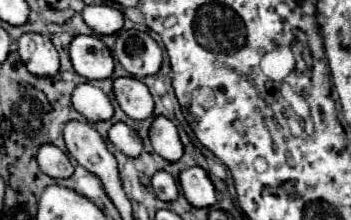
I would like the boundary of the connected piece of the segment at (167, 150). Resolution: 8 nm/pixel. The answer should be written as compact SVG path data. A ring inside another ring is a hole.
M157 116L151 124L151 132L149 132L149 138L151 138L151 144L153 144L153 150L163 156L165 160L169 162L175 162L181 158L183 154L183 144L179 140L179 134L177 134L177 128L175 124L165 118L165 116Z

